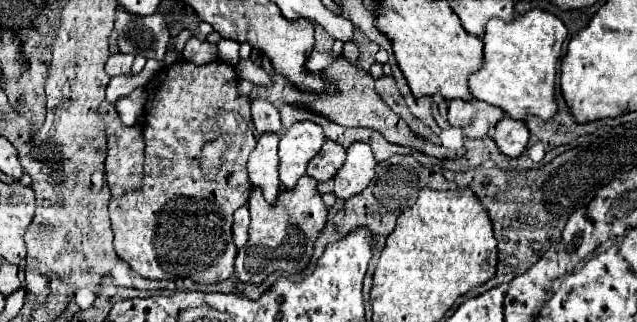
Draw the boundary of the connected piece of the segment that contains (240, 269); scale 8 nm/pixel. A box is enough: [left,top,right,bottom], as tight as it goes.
[235,174,329,284]

